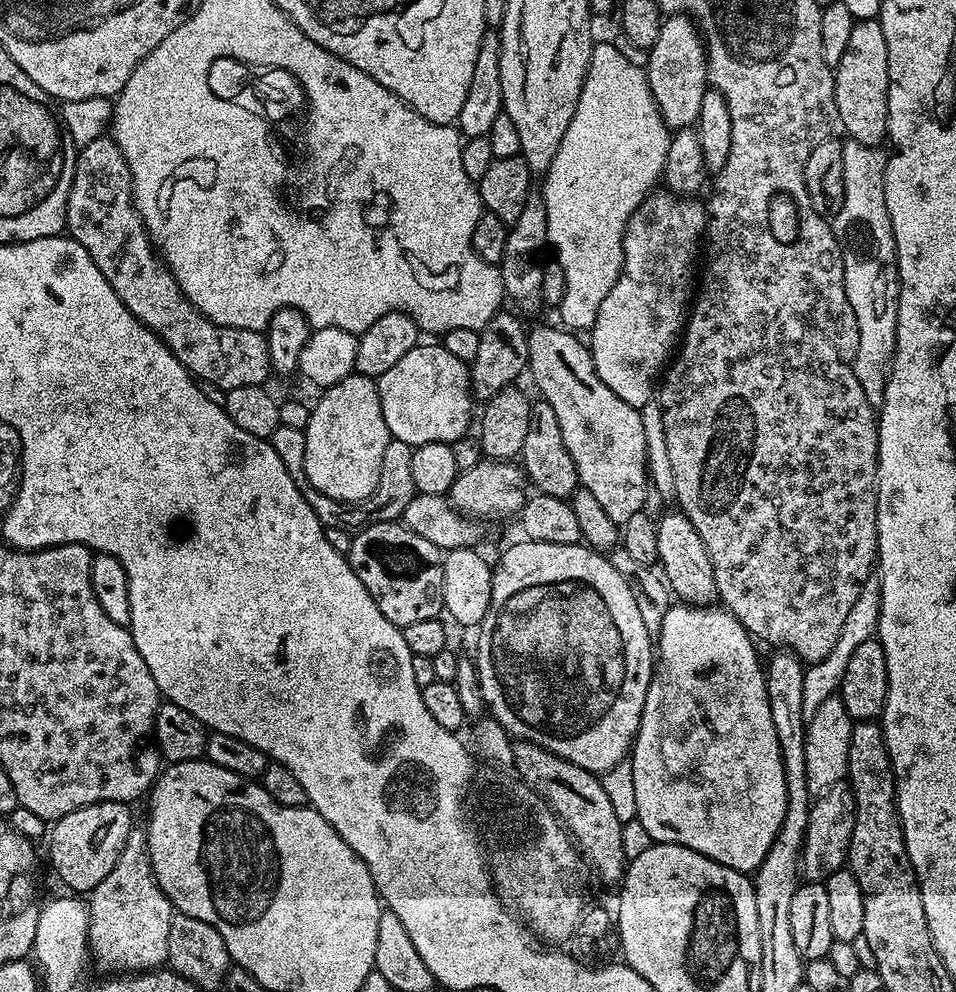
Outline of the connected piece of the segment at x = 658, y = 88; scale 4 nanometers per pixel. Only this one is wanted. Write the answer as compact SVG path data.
M672 14L661 23L658 30L658 42L654 42L652 48L647 49L648 64L646 71L648 74L648 85L654 98L654 102L660 111L660 117L664 120L664 125L669 130L678 128L693 127L698 118L698 110L702 110L702 94L706 94L709 88L708 83L708 54L704 37L695 20L687 14Z

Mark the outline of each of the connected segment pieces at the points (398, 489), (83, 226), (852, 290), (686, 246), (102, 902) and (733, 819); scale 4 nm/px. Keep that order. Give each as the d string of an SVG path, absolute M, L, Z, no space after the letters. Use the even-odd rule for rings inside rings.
M280 424L270 437L270 442L274 446L274 454L278 454L278 458L282 458L282 466L286 466L290 478L294 478L294 486L298 486L298 490L304 495L306 502L310 502L310 510L314 510L314 514L318 514L318 518L325 528L333 527L355 534L361 528L399 521L404 515L410 498L416 496L414 477L410 471L413 445L401 440L389 439L386 446L386 455L382 458L382 474L378 478L378 486L374 490L374 494L370 494L351 509L352 516L340 516L342 505L334 498L326 498L326 494L318 494L318 490L314 490L314 486L308 484L304 430L294 430L294 426Z
M107 135L94 138L86 147L76 153L74 178L70 186L70 198L66 202L66 232L73 240L77 240L94 258L94 266L102 270L102 278L110 282L110 290L122 298L126 310L134 314L151 332L160 337L160 341L169 348L182 362L182 366L192 373L197 381L205 385L213 384L224 392L234 390L238 386L264 386L273 375L272 364L268 360L268 337L263 331L255 332L245 328L231 328L216 324L206 318L187 300L173 278L168 265L160 259L157 249L136 213L136 205L132 202L132 175L126 166L126 158L122 158L122 150Z
M845 139L842 150L842 174L844 197L842 210L831 217L832 233L844 254L844 285L846 298L854 306L854 318L858 318L858 350L852 363L858 386L874 405L884 400L884 387L888 381L888 369L896 349L896 323L898 322L898 294L900 279L896 277L896 247L894 230L890 226L890 214L886 210L886 166L889 153L871 144L859 144Z
M656 190L641 202L638 210L634 210L624 228L624 265L620 277L618 282L614 282L610 294L602 298L602 306L598 306L598 318L590 329L592 361L594 370L598 370L598 378L602 378L602 382L606 382L606 386L610 386L610 390L622 398L622 402L635 408L641 409L654 396L652 379L656 375L659 377L669 363L690 315L690 301L694 296L692 263L695 260L697 263L708 223L705 205L695 204L694 201L692 198L677 198L667 190Z
M134 826L126 838L126 846L122 846L122 854L118 854L118 862L114 862L114 870L94 886L87 897L88 906L88 950L93 965L104 971L104 974L135 974L151 972L159 969L168 959L166 938L170 936L170 918L173 914L172 903L162 894L158 882L154 878L154 870L148 853L148 833L143 827Z
M683 602L673 603L668 609L666 618L658 633L658 651L655 653L655 664L652 670L652 681L646 690L646 702L642 710L640 728L636 739L632 741L630 759L634 770L634 795L638 802L636 819L642 822L646 834L657 844L677 844L686 846L730 870L745 874L755 873L762 866L762 858L770 850L782 818L786 818L786 774L780 757L778 734L774 734L774 721L770 719L770 698L766 698L765 669L762 660L756 657L757 645L753 637L723 606L697 606Z

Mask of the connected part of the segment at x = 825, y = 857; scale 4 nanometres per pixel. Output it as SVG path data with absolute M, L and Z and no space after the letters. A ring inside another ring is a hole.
M841 782L830 786L815 797L810 818L806 822L804 845L800 851L800 872L808 882L823 882L831 872L845 867L848 863L848 847L854 834L854 814L856 803L852 790L847 783Z

